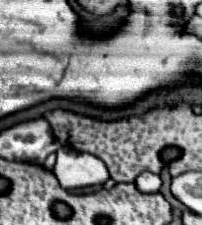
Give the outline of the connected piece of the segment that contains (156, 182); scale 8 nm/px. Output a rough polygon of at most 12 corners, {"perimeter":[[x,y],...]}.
{"perimeter":[[150,171],[138,175],[136,187],[142,193],[156,193],[160,177]]}

